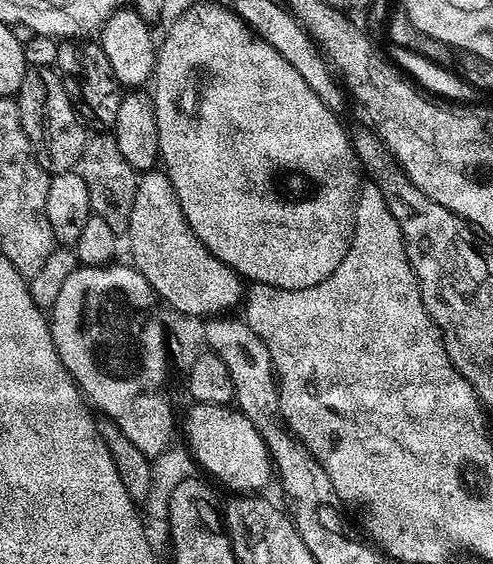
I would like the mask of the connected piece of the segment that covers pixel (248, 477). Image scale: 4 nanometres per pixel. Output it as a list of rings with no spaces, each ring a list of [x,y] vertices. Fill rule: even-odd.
[[[194,402],[191,407],[186,414],[184,442],[197,465],[203,471],[206,469],[205,473],[215,483],[218,481],[220,485],[235,490],[238,493],[235,495],[250,496],[265,491],[262,489],[272,482],[272,463],[264,440],[260,440],[260,432],[252,428],[252,420],[248,420],[248,416],[244,416],[230,404],[217,406]]]

